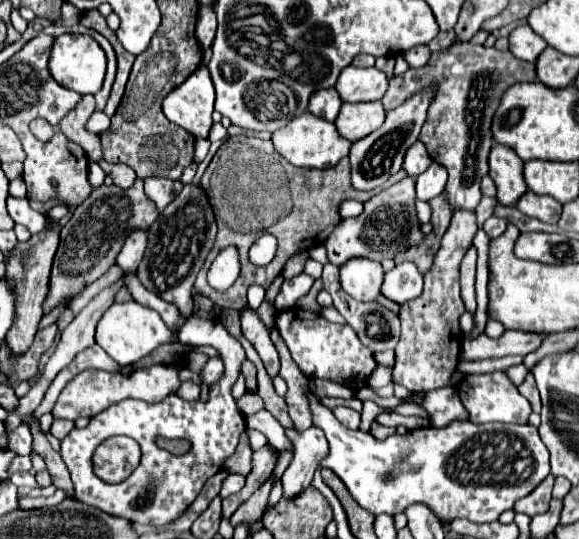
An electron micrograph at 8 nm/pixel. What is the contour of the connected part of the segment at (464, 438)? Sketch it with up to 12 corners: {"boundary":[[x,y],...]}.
{"boundary":[[306,391],[374,515],[496,521],[550,475],[532,425],[352,431]]}

